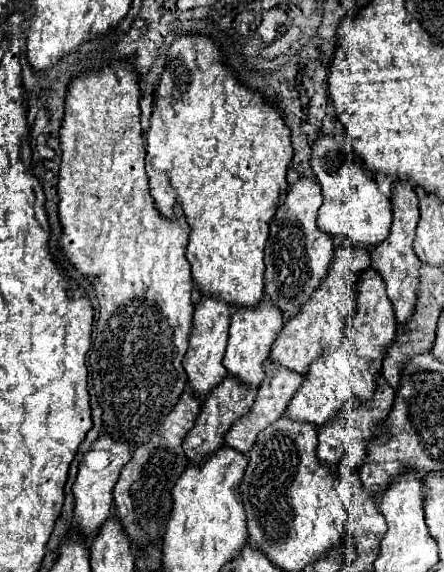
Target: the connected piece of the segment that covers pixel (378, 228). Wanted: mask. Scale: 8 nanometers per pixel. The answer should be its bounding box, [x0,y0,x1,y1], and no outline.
[312,137,392,251]

